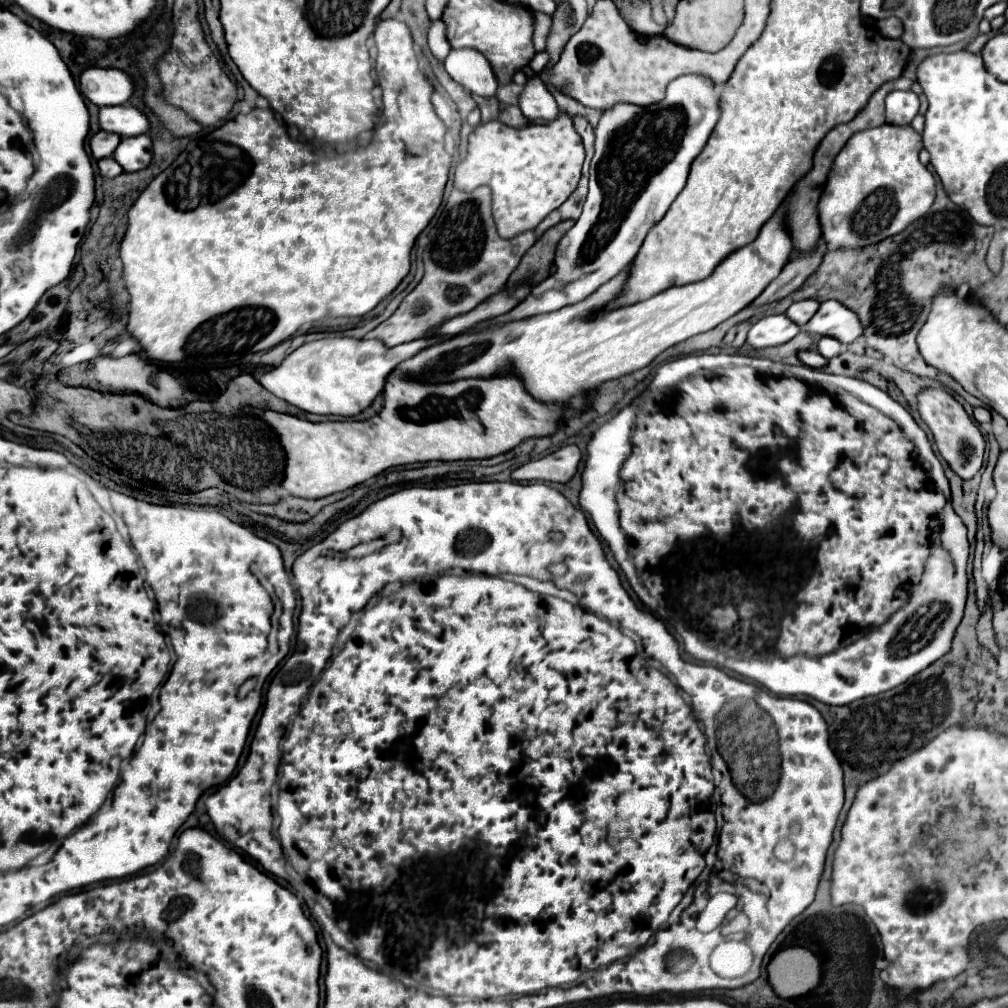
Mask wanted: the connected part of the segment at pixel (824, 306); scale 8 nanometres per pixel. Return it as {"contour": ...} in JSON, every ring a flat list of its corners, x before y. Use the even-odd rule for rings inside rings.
{"contour":[[836,300,822,302,818,312,804,328,814,336,832,336,842,344,850,344,862,334,862,324,854,312]]}

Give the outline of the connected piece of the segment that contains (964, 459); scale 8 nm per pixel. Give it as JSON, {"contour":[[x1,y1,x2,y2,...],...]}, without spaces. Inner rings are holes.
{"contour":[[928,388,920,392,918,398,918,412,922,416,922,420,928,424,928,428,932,430,934,438,936,438,936,446,938,452,942,454,942,458,948,462,948,466,962,478,962,480,970,480,976,476,976,472,982,468,982,456,984,456,984,438,976,426,976,422,964,412,962,404,956,402,948,392,944,390,936,390,936,388]]}

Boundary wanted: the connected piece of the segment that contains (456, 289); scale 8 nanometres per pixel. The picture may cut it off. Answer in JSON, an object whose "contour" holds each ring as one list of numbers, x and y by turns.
{"contour":[[478,188,468,194,452,190,444,212,438,218,438,226,430,232,430,244,422,256,426,272,420,284,402,300,400,308,384,320,384,324,376,326,364,338,376,338,386,346,418,340,432,326,472,310,508,282,508,276,516,270,520,258,536,242,536,238,534,232,524,232,516,238,502,240,492,220,490,200,488,188]]}

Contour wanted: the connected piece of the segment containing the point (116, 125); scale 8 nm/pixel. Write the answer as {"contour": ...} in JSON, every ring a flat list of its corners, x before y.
{"contour":[[122,104,100,108,100,128,120,136,138,136,150,130,150,122,146,114,132,104]]}

